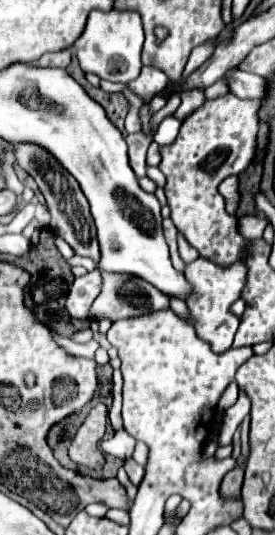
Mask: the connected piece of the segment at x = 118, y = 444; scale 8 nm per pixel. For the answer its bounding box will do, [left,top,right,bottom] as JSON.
[102,430,136,460]

